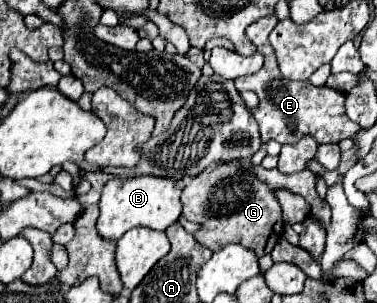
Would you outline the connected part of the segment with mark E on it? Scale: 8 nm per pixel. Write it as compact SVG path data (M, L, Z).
M265 17L247 29L247 37L255 43L257 51L263 53L265 63L257 73L235 79L235 87L239 91L251 89L259 95L259 107L253 111L253 115L255 115L255 121L259 123L261 141L267 143L269 139L275 139L281 145L285 145L285 143L293 143L297 137L303 137L303 135L311 135L319 143L339 143L343 139L351 139L361 127L357 127L357 123L353 123L345 115L345 93L331 89L327 85L317 87L309 81L307 83L289 81L281 75L277 67L275 51L267 39L275 25L277 25L277 17Z

